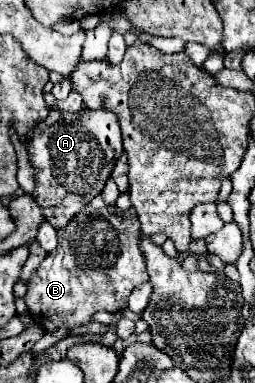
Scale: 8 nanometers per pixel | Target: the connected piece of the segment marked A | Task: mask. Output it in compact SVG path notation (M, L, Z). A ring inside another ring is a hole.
M106 108L80 112L50 110L48 118L38 122L26 142L30 162L36 168L36 190L32 192L38 204L46 210L46 222L56 230L66 226L74 214L94 196L98 196L110 178L116 160L124 152L120 140L118 116ZM58 192L60 198L58 198Z

